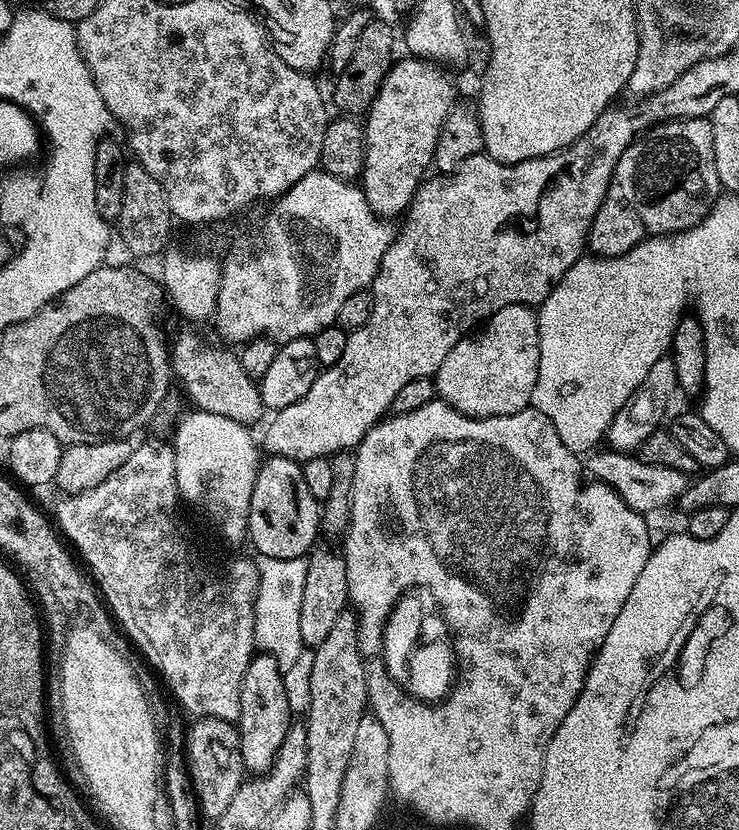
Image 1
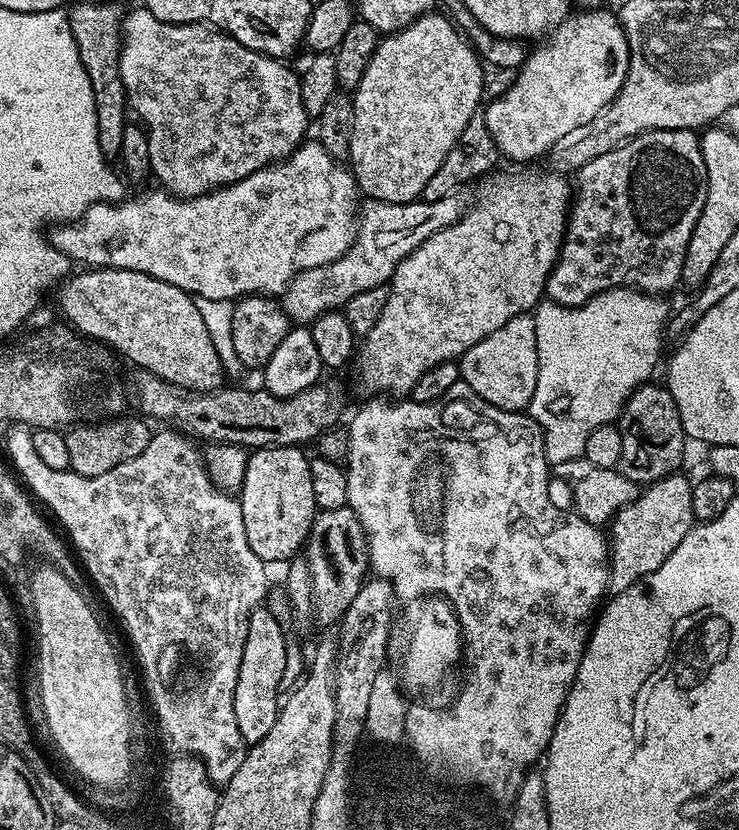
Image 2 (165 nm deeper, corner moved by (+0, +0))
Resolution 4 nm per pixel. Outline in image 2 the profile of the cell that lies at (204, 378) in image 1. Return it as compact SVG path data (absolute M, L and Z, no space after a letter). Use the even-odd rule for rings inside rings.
M92 268L80 270L77 276L69 275L59 285L59 292L60 312L65 316L63 319L79 335L108 345L113 353L120 355L121 352L129 360L129 365L144 368L150 374L170 382L175 388L185 390L215 390L225 383L222 362L210 340L210 329L203 322L195 299L178 286L170 286L170 282L162 282L138 270Z

